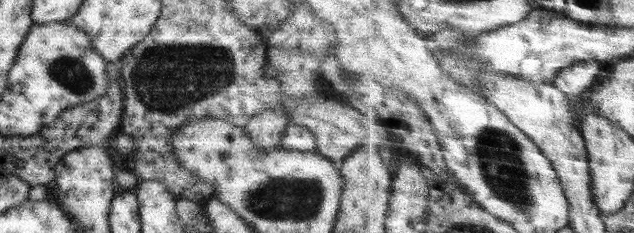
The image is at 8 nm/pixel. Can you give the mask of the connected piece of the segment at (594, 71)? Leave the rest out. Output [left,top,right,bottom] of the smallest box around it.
[554,61,606,96]

